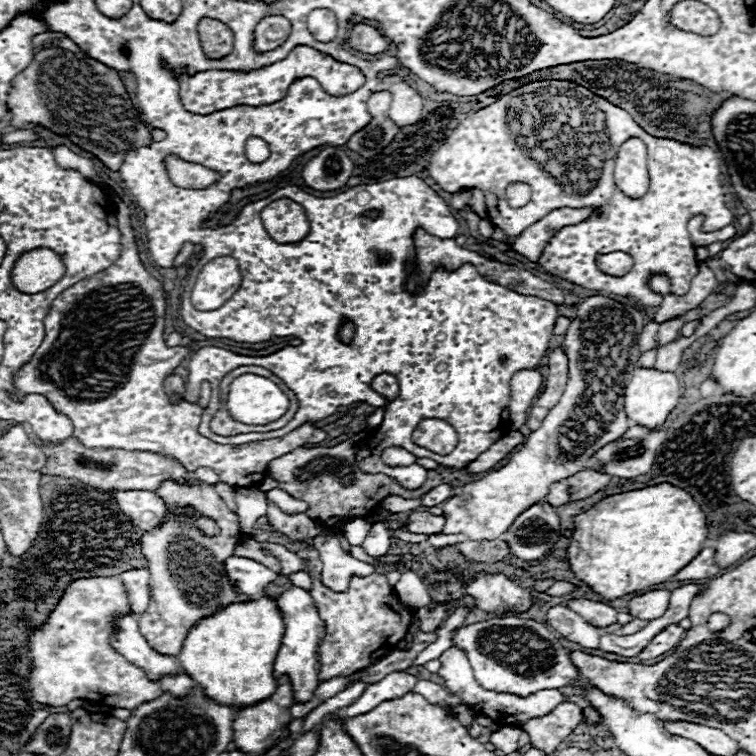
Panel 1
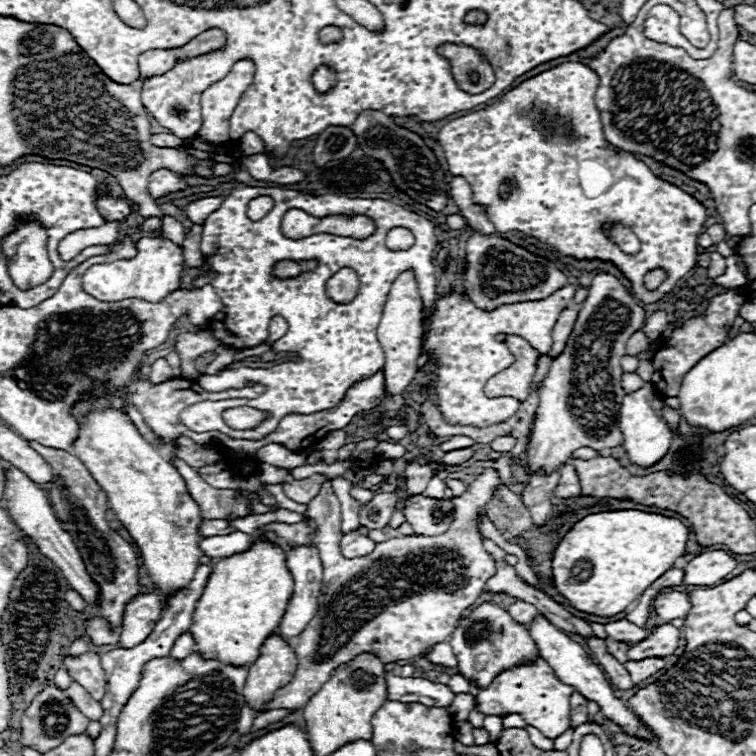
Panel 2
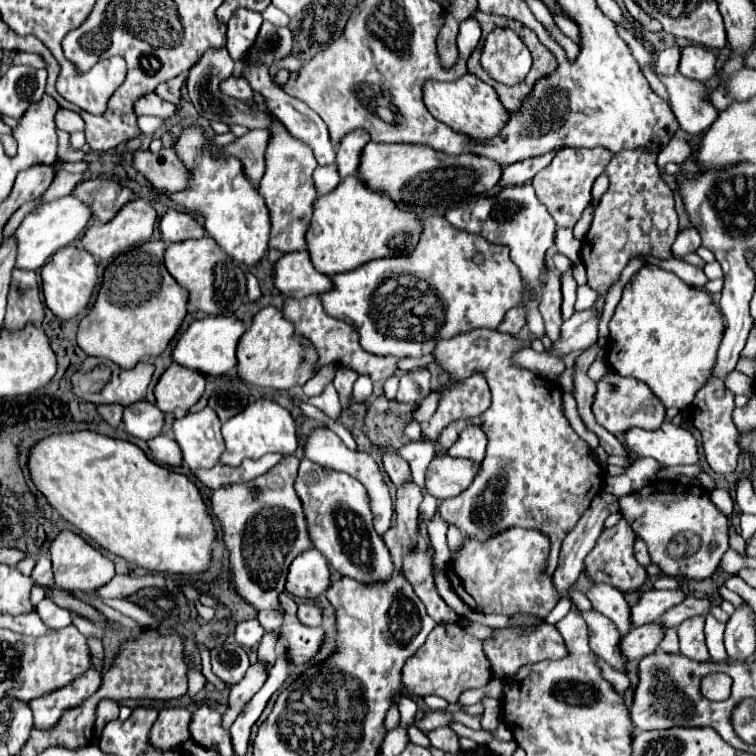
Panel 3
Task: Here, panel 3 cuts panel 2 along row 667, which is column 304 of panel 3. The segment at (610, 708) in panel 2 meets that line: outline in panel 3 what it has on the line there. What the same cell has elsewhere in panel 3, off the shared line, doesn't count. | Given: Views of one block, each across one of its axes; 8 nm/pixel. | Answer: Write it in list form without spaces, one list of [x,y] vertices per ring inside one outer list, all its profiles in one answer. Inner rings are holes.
[[[308,548],[294,558],[286,580],[286,590],[290,594],[312,600],[318,598],[328,586],[330,586],[330,570],[320,550]]]

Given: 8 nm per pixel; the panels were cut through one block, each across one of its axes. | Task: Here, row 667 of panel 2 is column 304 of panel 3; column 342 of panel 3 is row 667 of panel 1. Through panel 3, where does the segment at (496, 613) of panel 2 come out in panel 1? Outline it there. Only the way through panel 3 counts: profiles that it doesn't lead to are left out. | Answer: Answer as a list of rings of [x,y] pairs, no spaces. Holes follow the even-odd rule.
[[[508,614],[490,622],[476,622],[456,630],[452,644],[466,648],[478,684],[492,692],[530,696],[538,690],[576,686],[580,682],[580,674],[570,662],[566,648],[560,646],[558,638],[546,626],[534,620]]]

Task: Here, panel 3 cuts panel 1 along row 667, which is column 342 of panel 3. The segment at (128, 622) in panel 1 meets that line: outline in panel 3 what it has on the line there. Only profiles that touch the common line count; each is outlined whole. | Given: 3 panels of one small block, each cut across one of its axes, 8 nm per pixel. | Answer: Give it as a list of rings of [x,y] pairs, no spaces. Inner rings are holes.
[[[360,128],[348,132],[340,140],[340,146],[336,150],[336,166],[338,166],[340,178],[346,178],[346,176],[356,174],[360,152],[362,152],[362,148],[364,148],[364,144],[368,140],[370,140],[370,136],[366,134],[366,130],[360,130]]]

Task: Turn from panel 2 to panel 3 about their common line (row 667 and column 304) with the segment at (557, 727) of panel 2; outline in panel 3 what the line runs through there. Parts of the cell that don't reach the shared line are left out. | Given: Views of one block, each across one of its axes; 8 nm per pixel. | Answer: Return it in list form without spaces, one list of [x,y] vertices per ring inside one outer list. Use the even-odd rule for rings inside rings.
[[[286,456],[266,474],[244,484],[222,486],[212,494],[212,512],[222,524],[224,542],[230,550],[232,582],[256,610],[278,606],[290,562],[302,550],[312,548],[302,504],[292,488],[299,464],[295,456]]]

